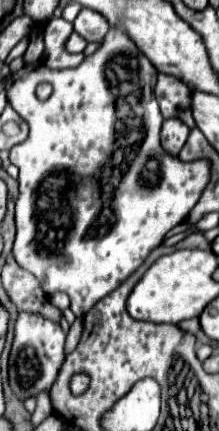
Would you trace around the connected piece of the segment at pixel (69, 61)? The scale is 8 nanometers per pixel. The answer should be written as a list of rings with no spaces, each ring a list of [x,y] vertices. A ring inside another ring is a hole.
[[[50,18],[46,22],[46,26],[44,26],[44,58],[42,58],[44,66],[48,66],[48,68],[76,68],[76,66],[82,64],[84,54],[70,54],[64,46],[66,40],[70,38],[72,30],[74,30],[72,24],[62,20],[62,18]]]

